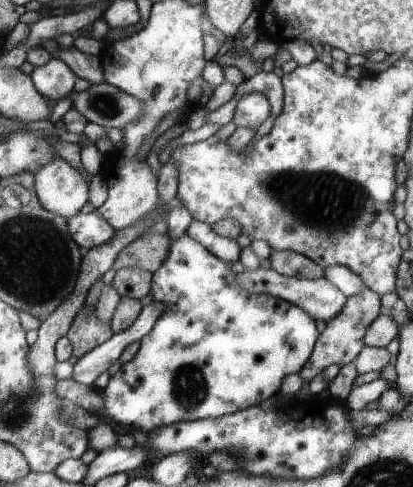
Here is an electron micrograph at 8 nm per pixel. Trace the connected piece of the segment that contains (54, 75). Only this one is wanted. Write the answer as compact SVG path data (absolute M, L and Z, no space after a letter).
M51 56L45 64L33 67L29 74L35 90L47 101L57 102L60 98L73 92L73 82L76 76L61 60Z

